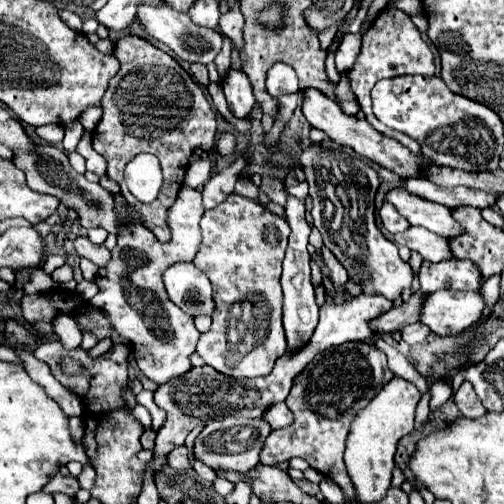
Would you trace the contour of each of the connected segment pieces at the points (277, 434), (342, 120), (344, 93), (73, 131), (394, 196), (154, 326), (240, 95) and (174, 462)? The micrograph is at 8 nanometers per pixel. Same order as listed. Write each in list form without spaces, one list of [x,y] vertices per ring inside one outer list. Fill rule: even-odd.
[[[345,342],[323,350],[315,360],[293,380],[293,388],[287,396],[287,406],[295,420],[287,428],[271,430],[261,450],[261,464],[283,464],[293,456],[309,462],[311,468],[339,484],[345,496],[355,498],[353,484],[343,464],[345,440],[355,414],[369,404],[369,400],[393,378],[387,368],[387,356],[367,342]]]
[[[305,88],[303,90],[303,114],[313,128],[321,128],[337,144],[353,148],[357,154],[377,162],[379,166],[383,166],[387,170],[393,170],[397,176],[405,178],[405,176],[419,176],[421,174],[421,158],[417,154],[409,152],[409,148],[405,148],[397,140],[387,138],[381,132],[377,132],[367,120],[359,120],[355,116],[345,114],[341,110],[341,106],[335,100],[327,98],[323,92],[317,92],[315,88]]]
[[[339,72],[339,84],[337,84],[337,100],[357,100],[353,96],[353,90],[349,88],[349,72]]]
[[[73,122],[73,124],[69,124],[69,126],[65,126],[65,138],[63,138],[63,148],[67,150],[67,152],[75,152],[75,148],[77,148],[77,144],[79,144],[79,140],[81,140],[81,136],[83,136],[83,126],[79,124],[79,122]]]
[[[389,190],[385,202],[393,204],[411,226],[423,226],[443,238],[457,236],[461,232],[461,226],[451,218],[451,208],[443,204],[423,200],[407,190]]]
[[[183,186],[175,204],[169,210],[169,228],[173,228],[173,236],[171,242],[161,244],[159,240],[155,240],[153,234],[147,232],[147,228],[139,222],[133,222],[129,218],[125,218],[127,212],[127,200],[121,194],[113,194],[117,200],[117,214],[121,216],[121,232],[117,236],[117,246],[111,250],[111,260],[105,268],[99,268],[95,282],[99,286],[99,292],[89,300],[95,308],[101,308],[101,312],[107,312],[113,328],[133,344],[133,354],[135,360],[141,368],[141,372],[157,382],[157,384],[165,384],[167,380],[171,380],[173,376],[181,376],[191,368],[189,356],[196,350],[196,345],[199,340],[199,330],[193,324],[193,316],[185,316],[185,312],[181,312],[165,294],[163,288],[163,272],[175,264],[175,262],[193,262],[197,248],[201,246],[201,228],[199,228],[199,220],[205,212],[203,208],[203,200],[201,200],[201,192],[197,188],[191,186]]]
[[[231,68],[229,76],[225,76],[225,80],[221,82],[223,90],[225,90],[225,98],[229,104],[229,110],[235,118],[245,118],[249,116],[249,112],[253,110],[253,106],[257,104],[255,94],[253,94],[253,86],[247,78],[245,72]]]
[[[187,446],[173,448],[173,452],[169,452],[167,464],[175,470],[187,470],[189,468],[189,450],[187,450]]]

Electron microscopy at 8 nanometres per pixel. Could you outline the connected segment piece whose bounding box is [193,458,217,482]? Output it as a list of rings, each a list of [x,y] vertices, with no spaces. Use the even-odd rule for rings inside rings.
[[[197,458],[194,459],[193,469],[201,478],[209,482],[213,482],[217,478],[216,473],[208,466],[205,466],[200,460],[197,460]]]

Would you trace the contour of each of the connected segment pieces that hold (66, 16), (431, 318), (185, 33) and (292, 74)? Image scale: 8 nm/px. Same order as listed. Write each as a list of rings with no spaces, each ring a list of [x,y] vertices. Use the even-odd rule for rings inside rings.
[[[59,10],[59,16],[61,16],[61,20],[63,20],[69,28],[81,30],[81,18],[79,18],[75,12],[71,12],[71,10]]]
[[[437,290],[437,292],[425,294],[425,304],[421,304],[421,320],[419,322],[429,326],[431,332],[435,332],[437,336],[455,336],[457,332],[463,332],[473,322],[477,322],[483,308],[485,308],[485,302],[479,292]]]
[[[163,4],[161,8],[157,8],[157,6],[139,6],[137,18],[141,20],[141,24],[143,24],[143,28],[145,28],[147,34],[151,34],[159,42],[167,44],[185,62],[199,62],[199,64],[207,66],[221,52],[223,38],[221,38],[221,34],[217,30],[193,24],[185,12],[175,12],[167,4]]]
[[[273,64],[269,74],[267,74],[267,92],[271,96],[279,94],[289,94],[289,92],[299,92],[299,80],[297,72],[289,64]]]

